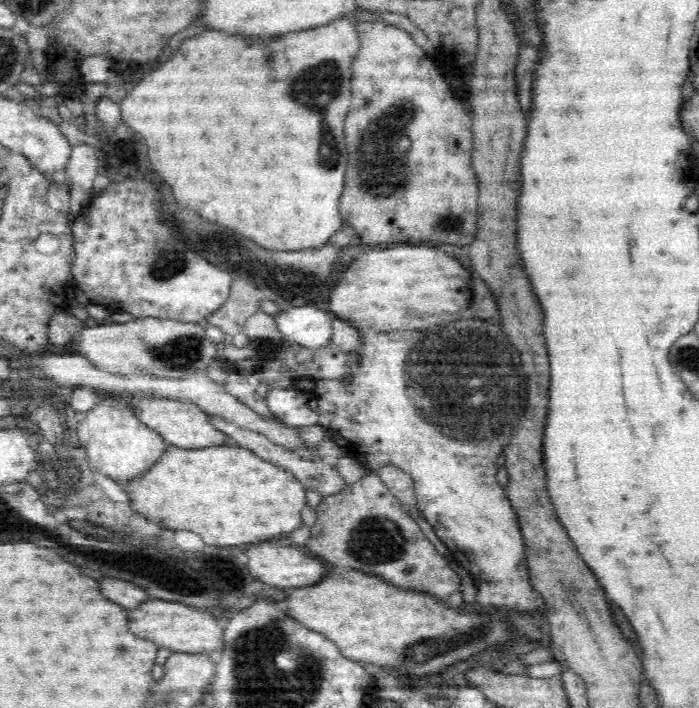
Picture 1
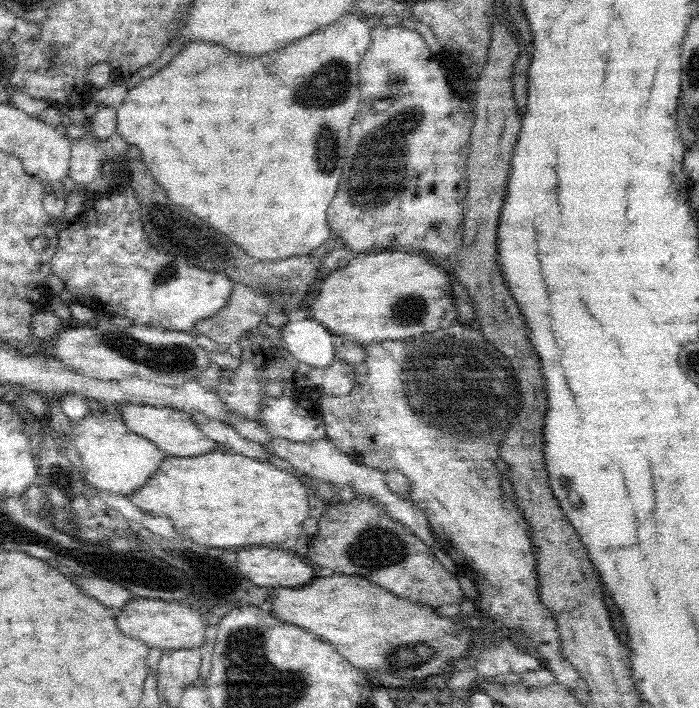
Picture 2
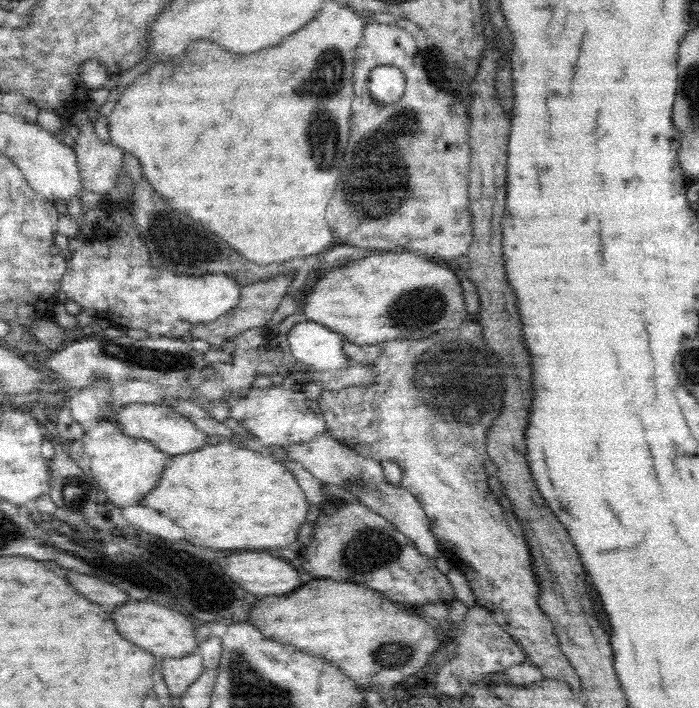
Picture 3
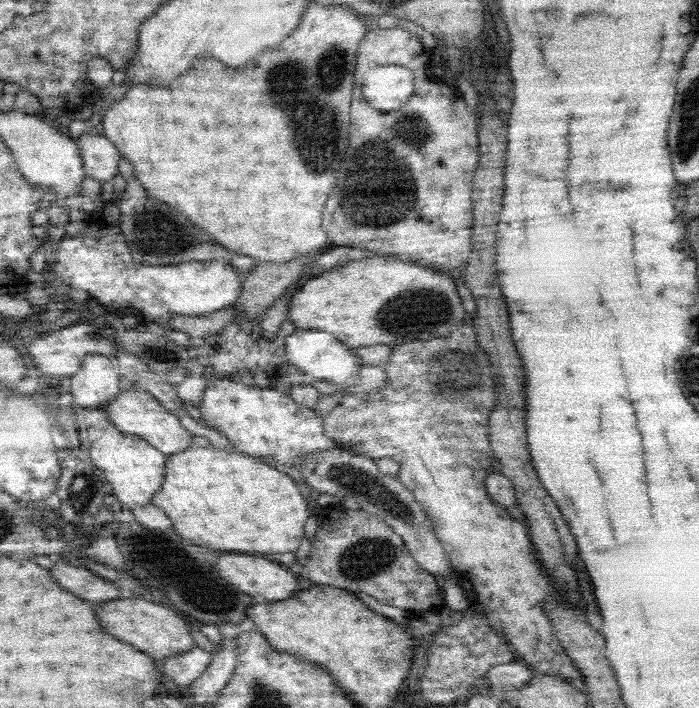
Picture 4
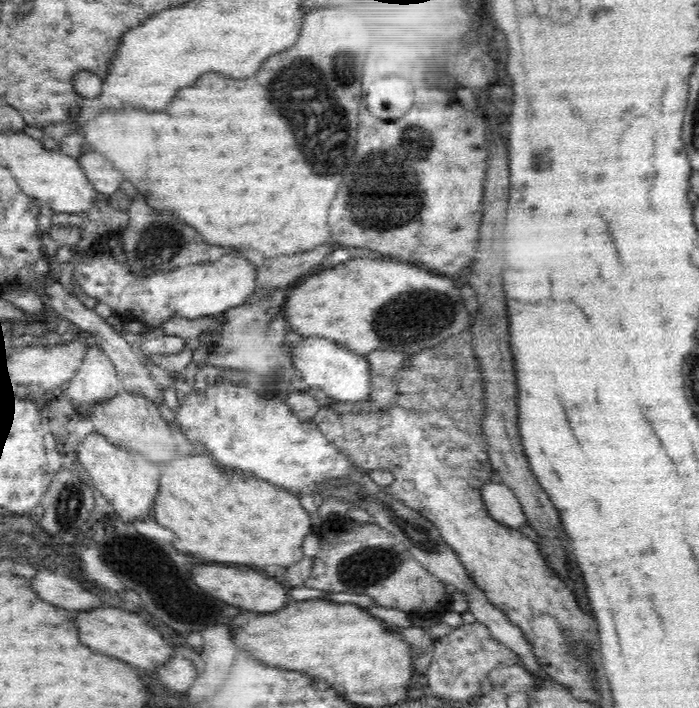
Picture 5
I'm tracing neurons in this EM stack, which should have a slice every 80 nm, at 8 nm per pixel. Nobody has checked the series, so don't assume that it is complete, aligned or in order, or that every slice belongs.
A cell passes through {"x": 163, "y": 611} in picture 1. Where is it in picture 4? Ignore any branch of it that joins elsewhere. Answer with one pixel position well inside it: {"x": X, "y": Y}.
{"x": 146, "y": 624}

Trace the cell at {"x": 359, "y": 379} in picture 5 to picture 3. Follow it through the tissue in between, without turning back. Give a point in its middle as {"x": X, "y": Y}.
{"x": 314, "y": 346}

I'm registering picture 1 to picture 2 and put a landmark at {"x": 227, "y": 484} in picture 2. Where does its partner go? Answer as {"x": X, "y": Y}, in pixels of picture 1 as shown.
{"x": 226, "y": 479}

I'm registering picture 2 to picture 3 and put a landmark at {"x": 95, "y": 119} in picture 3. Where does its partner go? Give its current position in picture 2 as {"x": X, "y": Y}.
{"x": 97, "y": 119}

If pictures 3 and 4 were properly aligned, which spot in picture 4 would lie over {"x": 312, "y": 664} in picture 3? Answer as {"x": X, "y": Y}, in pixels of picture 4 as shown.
{"x": 319, "y": 665}

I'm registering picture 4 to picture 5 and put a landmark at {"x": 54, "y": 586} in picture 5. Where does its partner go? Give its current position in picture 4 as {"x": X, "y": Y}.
{"x": 64, "y": 577}

